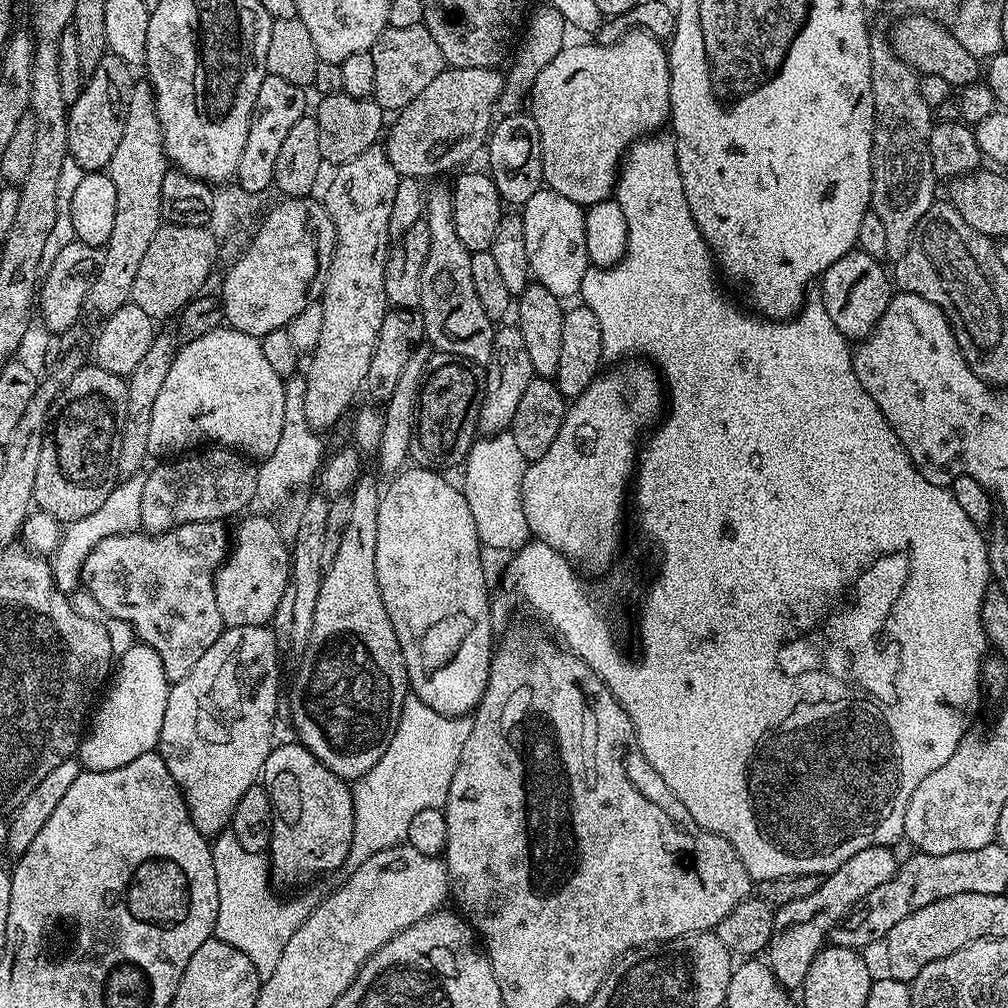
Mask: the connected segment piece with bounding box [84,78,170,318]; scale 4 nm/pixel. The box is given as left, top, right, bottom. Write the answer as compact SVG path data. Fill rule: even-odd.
M140 78L133 83L132 97L126 110L126 127L122 129L122 139L118 141L118 146L120 148L114 150L114 158L106 169L114 182L114 194L118 194L118 210L114 210L114 230L110 230L110 238L100 258L100 268L96 271L96 281L90 286L90 294L84 303L85 309L89 313L93 312L97 318L114 314L114 310L131 301L138 266L142 263L154 234L162 226L162 178L166 178L170 171L170 161L164 153L156 99L147 79Z

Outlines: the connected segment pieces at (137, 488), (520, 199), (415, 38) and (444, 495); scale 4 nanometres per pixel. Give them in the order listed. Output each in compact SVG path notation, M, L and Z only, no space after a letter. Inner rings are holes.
M143 475L123 477L114 490L110 490L110 498L102 502L102 507L94 510L94 514L86 514L86 518L78 518L78 522L67 525L63 529L60 543L54 551L51 561L52 576L56 579L56 589L65 594L71 594L81 587L80 571L94 546L102 542L102 538L110 538L118 534L134 532L140 528L142 518L142 498L144 497Z
M523 111L504 114L495 121L494 127L486 141L488 165L486 171L491 176L498 190L500 199L508 206L523 206L532 200L544 184L542 170L542 142L538 126L531 114Z
M423 24L418 26L402 26L401 28L385 28L371 50L374 58L374 90L371 99L377 100L385 110L399 110L414 102L438 74L446 67L442 58L442 50L438 50L438 42L430 35L430 30Z
M408 466L387 481L388 489L383 489L378 506L376 573L386 614L390 614L398 646L402 646L411 695L438 714L468 716L475 713L488 685L494 651L492 602L470 506L463 491L440 476L443 475L431 468Z

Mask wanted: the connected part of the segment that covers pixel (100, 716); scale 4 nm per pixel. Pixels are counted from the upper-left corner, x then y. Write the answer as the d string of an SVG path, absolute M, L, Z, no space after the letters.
M133 643L132 648L118 658L110 676L110 687L99 697L100 705L98 700L91 713L78 749L81 769L85 772L118 770L118 766L126 766L126 762L134 762L134 758L153 751L160 743L169 687L162 658L158 658L149 644Z

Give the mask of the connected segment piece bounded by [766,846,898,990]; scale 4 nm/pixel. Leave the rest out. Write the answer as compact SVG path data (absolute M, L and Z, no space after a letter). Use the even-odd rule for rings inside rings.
M870 846L866 850L858 850L842 866L827 873L819 881L813 892L800 896L797 900L788 900L771 917L772 933L766 949L768 968L778 978L778 982L789 990L799 989L806 978L806 970L810 970L810 962L825 947L831 937L833 928L870 894L894 878L898 867L898 856L888 846Z

